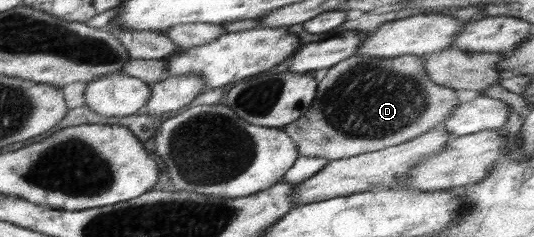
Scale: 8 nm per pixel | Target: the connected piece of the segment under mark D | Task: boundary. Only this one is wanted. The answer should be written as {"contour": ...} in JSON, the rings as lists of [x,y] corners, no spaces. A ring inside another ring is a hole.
{"contour":[[[403,55],[393,59],[353,56],[328,68],[327,74],[317,84],[309,110],[283,129],[295,142],[299,157],[315,156],[332,161],[413,140],[420,134],[441,126],[459,103],[455,88],[435,84],[429,74],[425,74],[421,56]]]}

